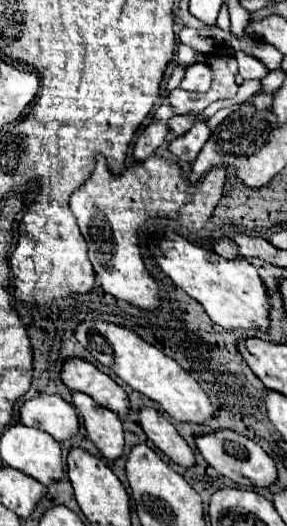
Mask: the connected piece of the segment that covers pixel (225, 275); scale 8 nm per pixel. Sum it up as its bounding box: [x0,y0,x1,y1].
[151,233,269,329]

